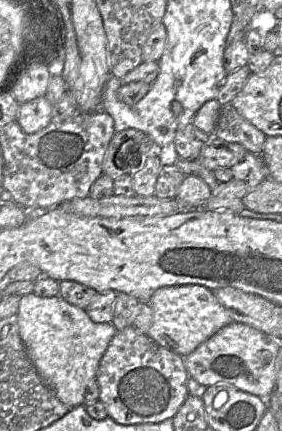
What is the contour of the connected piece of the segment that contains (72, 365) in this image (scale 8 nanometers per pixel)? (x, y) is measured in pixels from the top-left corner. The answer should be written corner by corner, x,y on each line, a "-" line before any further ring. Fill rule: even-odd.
33,292
20,298
17,319
21,340
41,379
65,405
70,408
82,405
89,382
96,379
100,360
117,329
111,322
93,322
84,309
68,303
60,295
43,298

